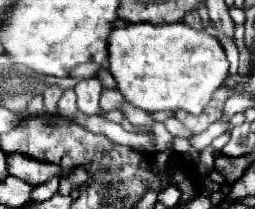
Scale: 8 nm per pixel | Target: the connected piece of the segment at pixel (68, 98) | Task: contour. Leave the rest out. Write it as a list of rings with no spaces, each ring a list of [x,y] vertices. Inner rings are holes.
[[[72,89],[64,91],[64,95],[58,101],[58,109],[60,109],[62,117],[74,119],[74,115],[76,115],[76,93]]]

